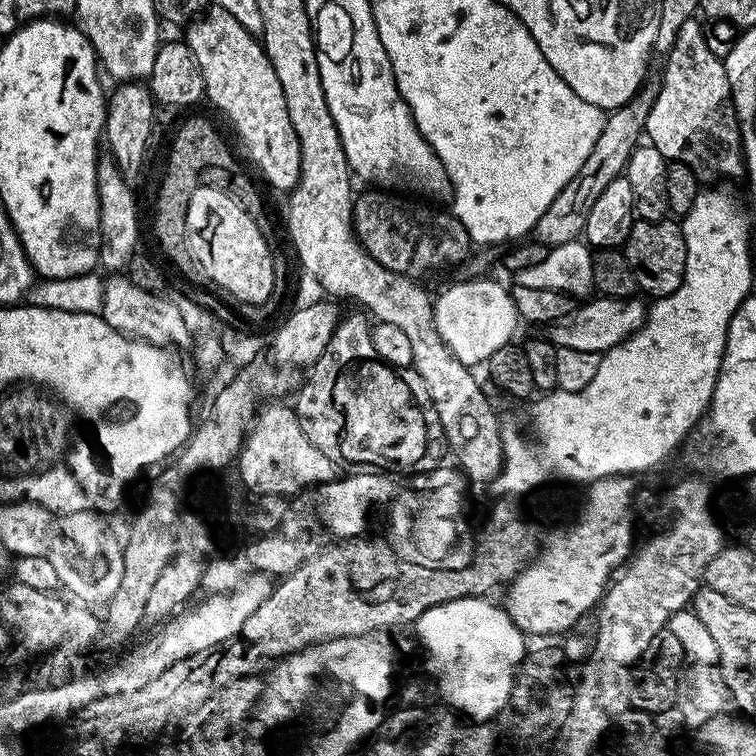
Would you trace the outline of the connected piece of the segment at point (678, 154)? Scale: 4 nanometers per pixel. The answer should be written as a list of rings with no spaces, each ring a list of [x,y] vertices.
[[[693,18],[682,22],[682,30],[674,38],[672,47],[667,49],[668,61],[664,64],[661,90],[657,101],[646,118],[644,132],[647,143],[662,154],[665,161],[685,164],[697,177],[712,180],[715,176],[736,176],[742,172],[742,141],[740,120],[736,117],[736,107],[732,105],[732,91],[723,59],[706,46],[704,24]]]

